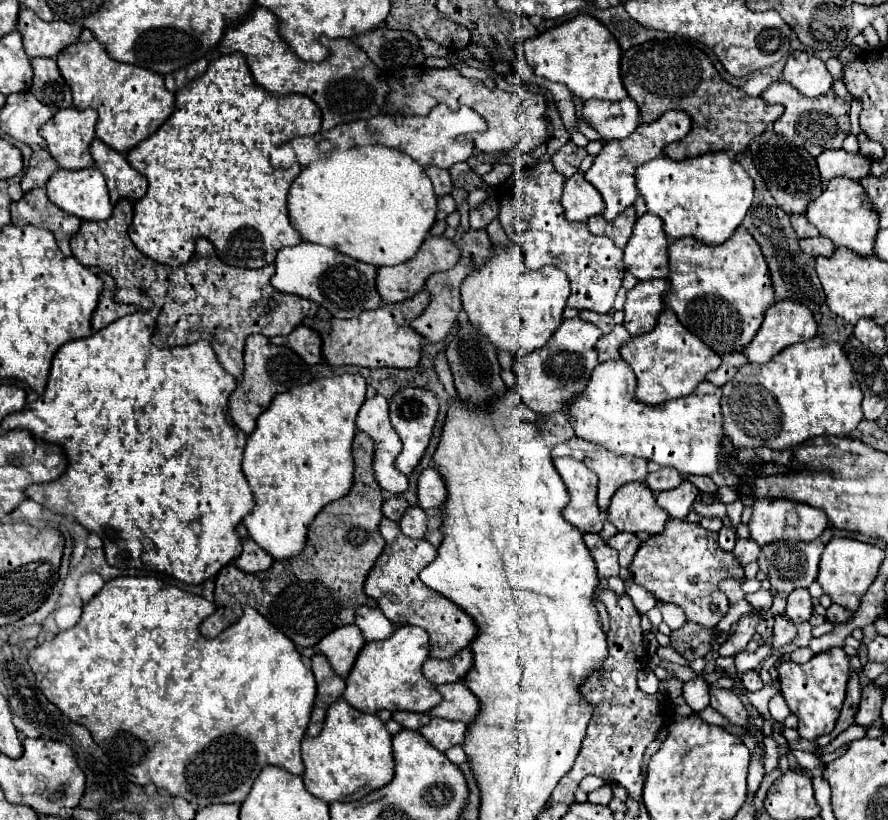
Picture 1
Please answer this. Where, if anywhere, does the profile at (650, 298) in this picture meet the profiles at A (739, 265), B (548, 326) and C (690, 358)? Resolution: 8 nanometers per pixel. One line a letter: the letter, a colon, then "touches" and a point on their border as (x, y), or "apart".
A: touches (666, 291)
B: apart
C: touches (653, 328)

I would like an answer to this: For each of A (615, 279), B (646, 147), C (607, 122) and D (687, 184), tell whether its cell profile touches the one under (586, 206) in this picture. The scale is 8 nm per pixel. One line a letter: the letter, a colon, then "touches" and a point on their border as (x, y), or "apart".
A: touches (563, 207)
B: touches (597, 191)
C: apart
D: apart

